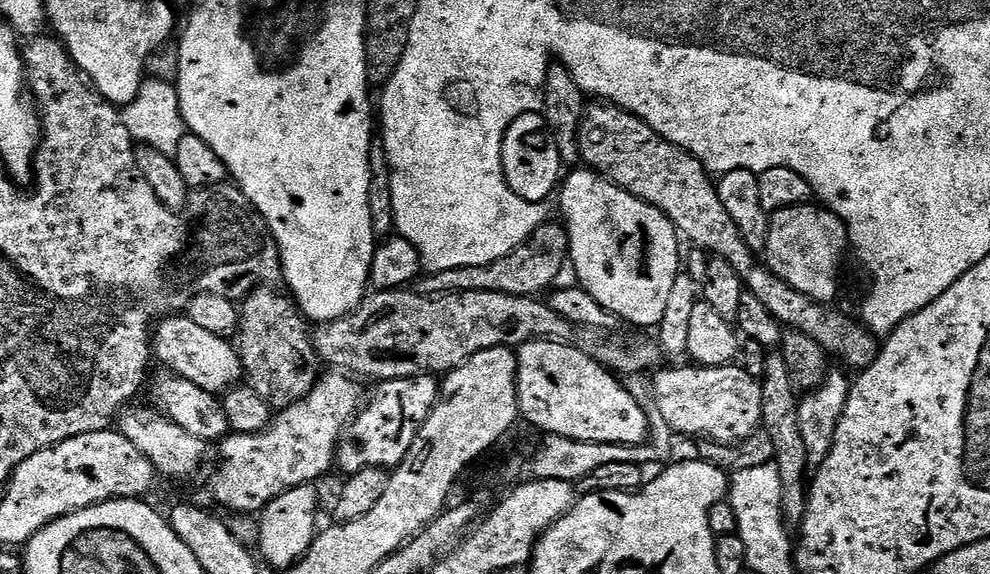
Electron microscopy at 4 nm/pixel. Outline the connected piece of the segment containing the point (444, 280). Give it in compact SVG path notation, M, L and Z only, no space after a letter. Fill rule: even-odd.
M549 222L538 226L530 239L506 254L506 258L498 258L486 266L466 266L445 272L432 272L419 281L418 288L425 296L438 296L445 292L501 292L539 297L544 294L540 292L547 293L553 287L558 272L569 260L567 227L560 222Z

